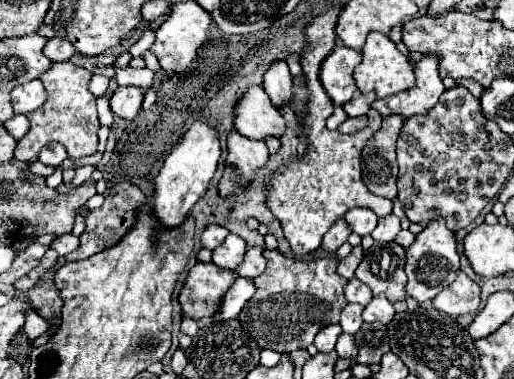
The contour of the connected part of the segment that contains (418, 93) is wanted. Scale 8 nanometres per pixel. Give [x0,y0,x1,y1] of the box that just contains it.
[371,53,445,119]

